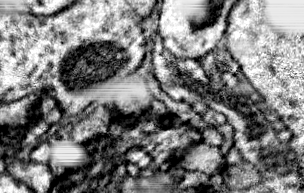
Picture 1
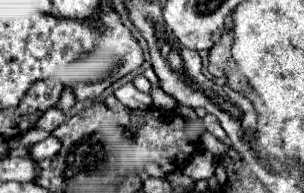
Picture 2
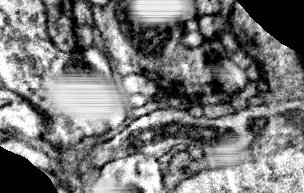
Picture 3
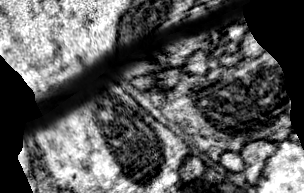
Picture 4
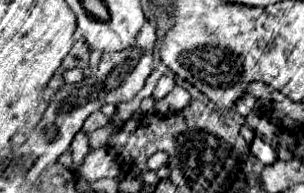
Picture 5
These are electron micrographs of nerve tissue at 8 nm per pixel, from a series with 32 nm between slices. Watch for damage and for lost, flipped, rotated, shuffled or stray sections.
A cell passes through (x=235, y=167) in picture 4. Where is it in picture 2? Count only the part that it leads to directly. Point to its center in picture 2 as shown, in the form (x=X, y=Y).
(x=51, y=147)

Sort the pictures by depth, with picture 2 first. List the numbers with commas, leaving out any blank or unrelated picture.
2, 3, 5, 1, 4

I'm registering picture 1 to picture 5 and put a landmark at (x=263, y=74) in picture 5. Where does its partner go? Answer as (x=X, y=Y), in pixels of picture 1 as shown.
(x=44, y=76)

